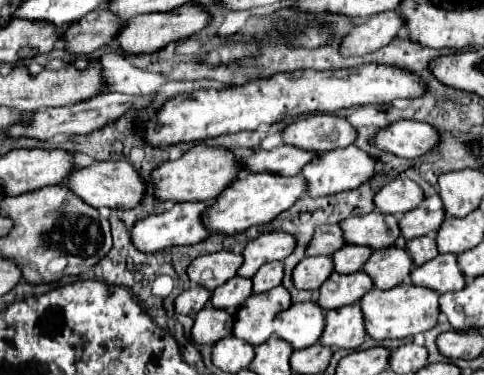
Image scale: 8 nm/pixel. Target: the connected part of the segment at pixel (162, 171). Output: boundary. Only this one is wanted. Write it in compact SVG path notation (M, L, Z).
M195 144L181 158L167 160L151 172L151 182L153 182L153 188L155 188L153 196L159 202L167 202L167 200L169 202L211 202L219 196L219 192L223 192L227 188L227 184L233 182L237 172L239 172L239 162L235 160L235 156L229 150L225 150L225 148L207 148L205 144Z

